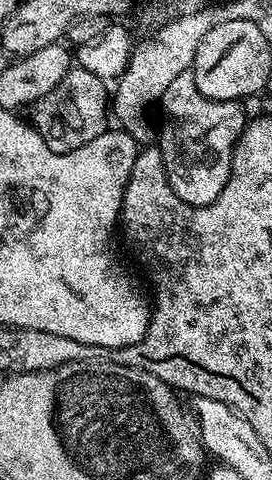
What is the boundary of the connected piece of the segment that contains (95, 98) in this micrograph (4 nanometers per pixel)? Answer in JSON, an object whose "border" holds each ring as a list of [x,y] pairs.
{"border":[[[78,65],[49,89],[43,97],[38,99],[30,108],[29,119],[35,131],[53,149],[55,153],[67,153],[93,141],[101,132],[108,130],[107,115],[109,119],[109,87],[97,73],[89,73],[89,69]]]}

